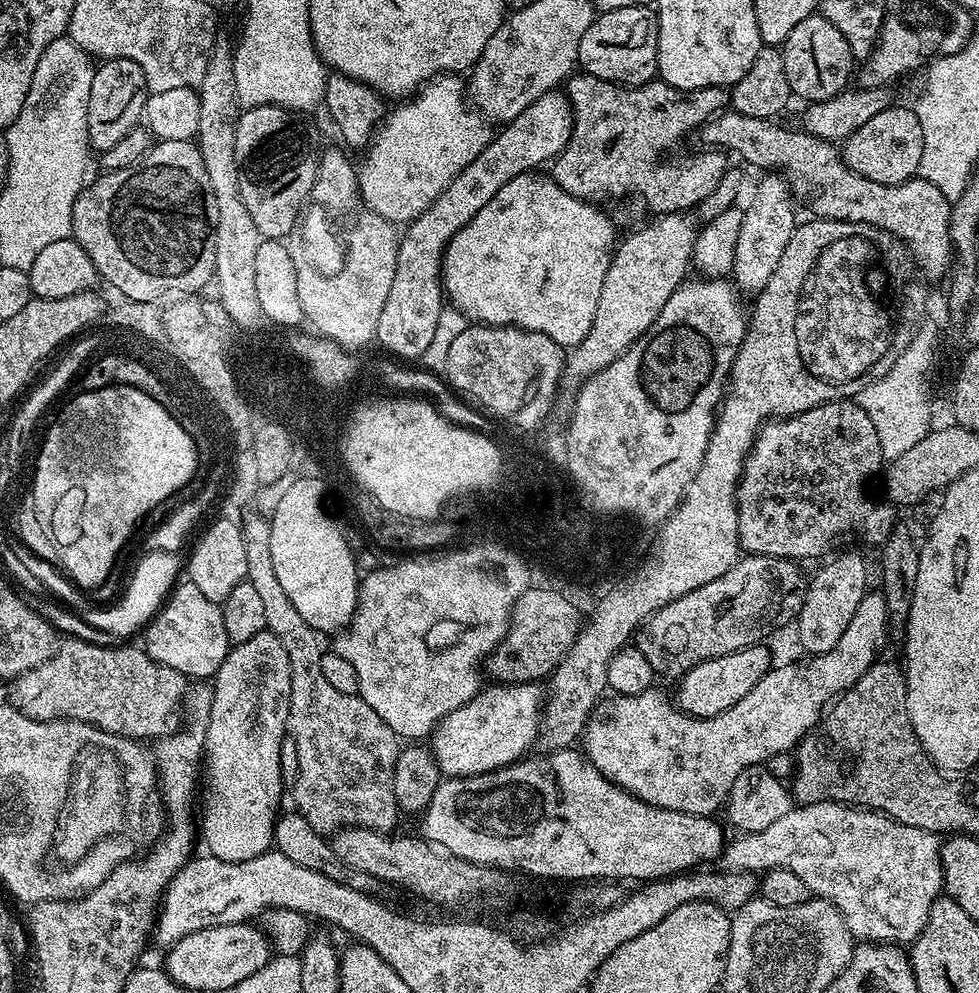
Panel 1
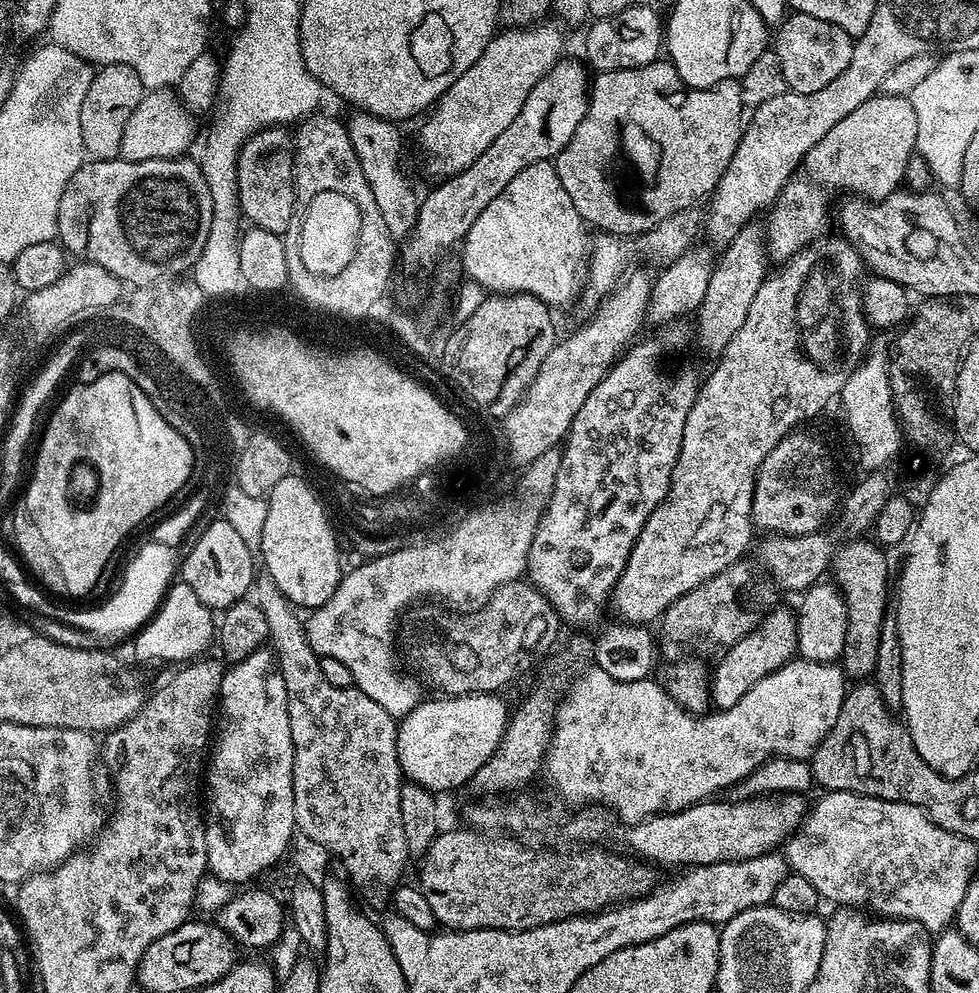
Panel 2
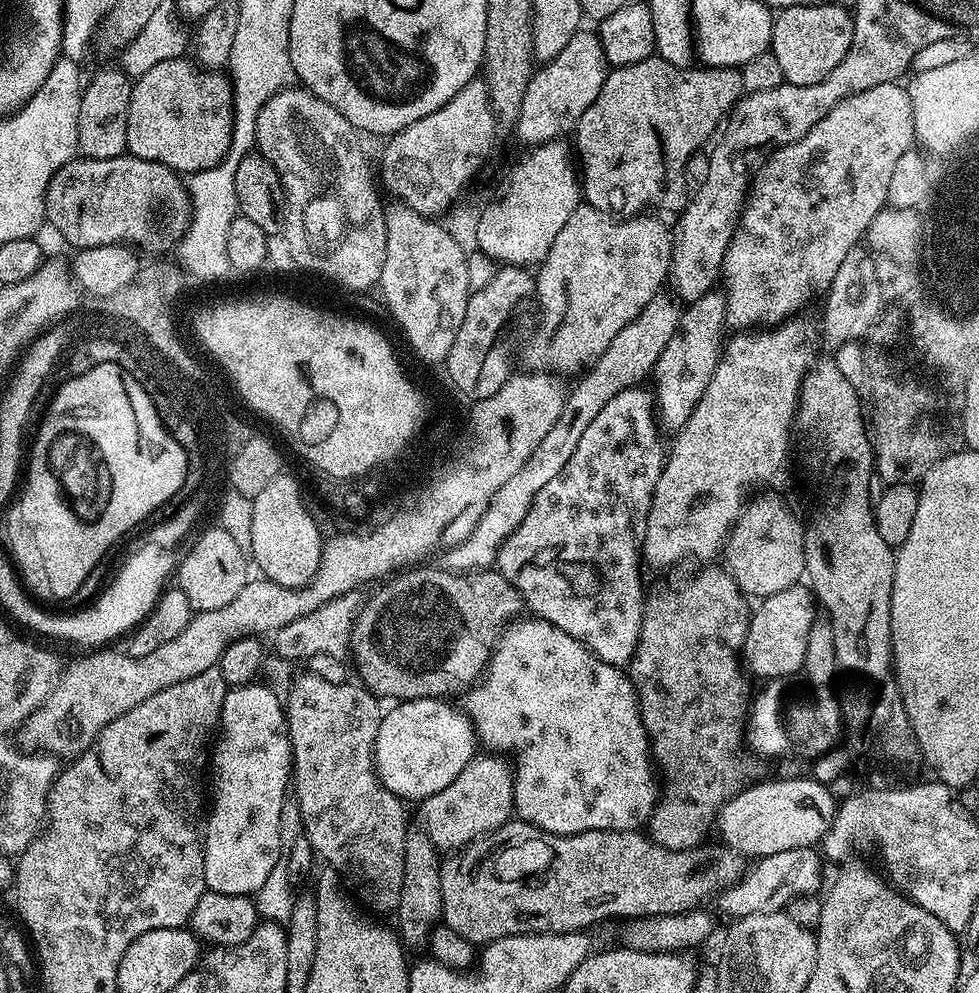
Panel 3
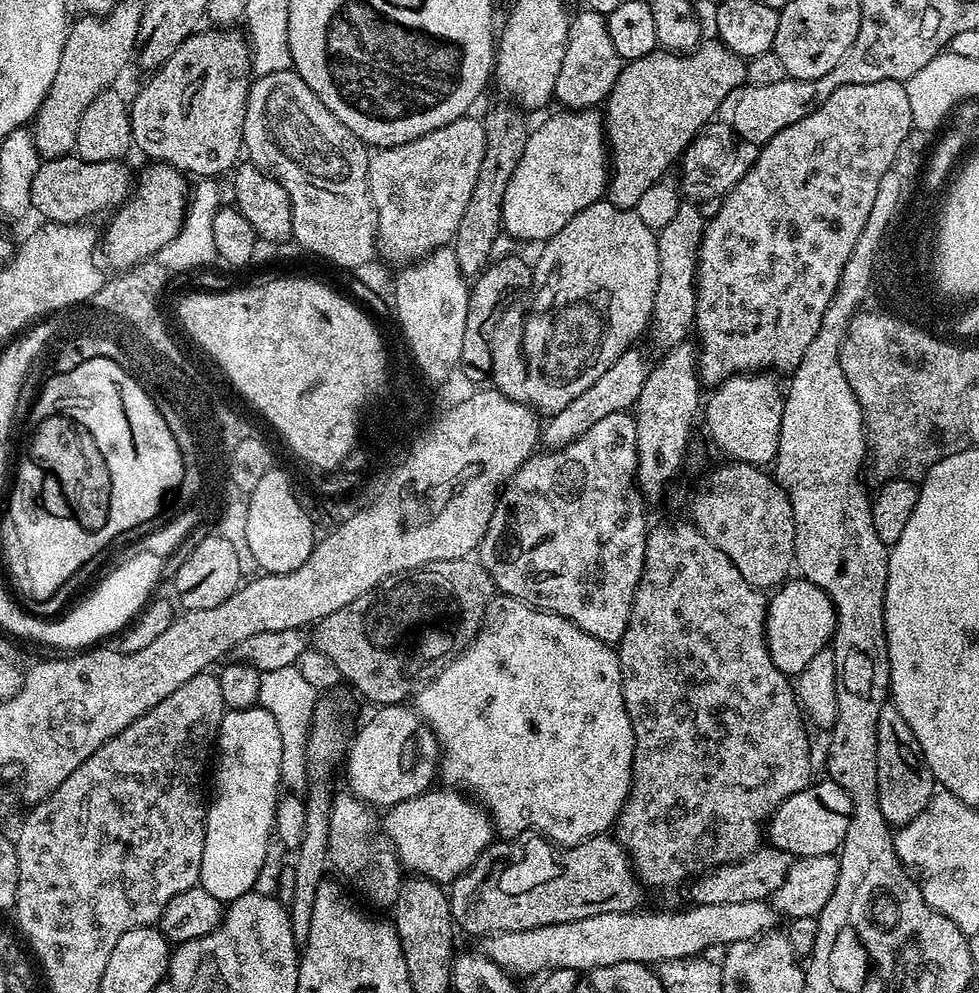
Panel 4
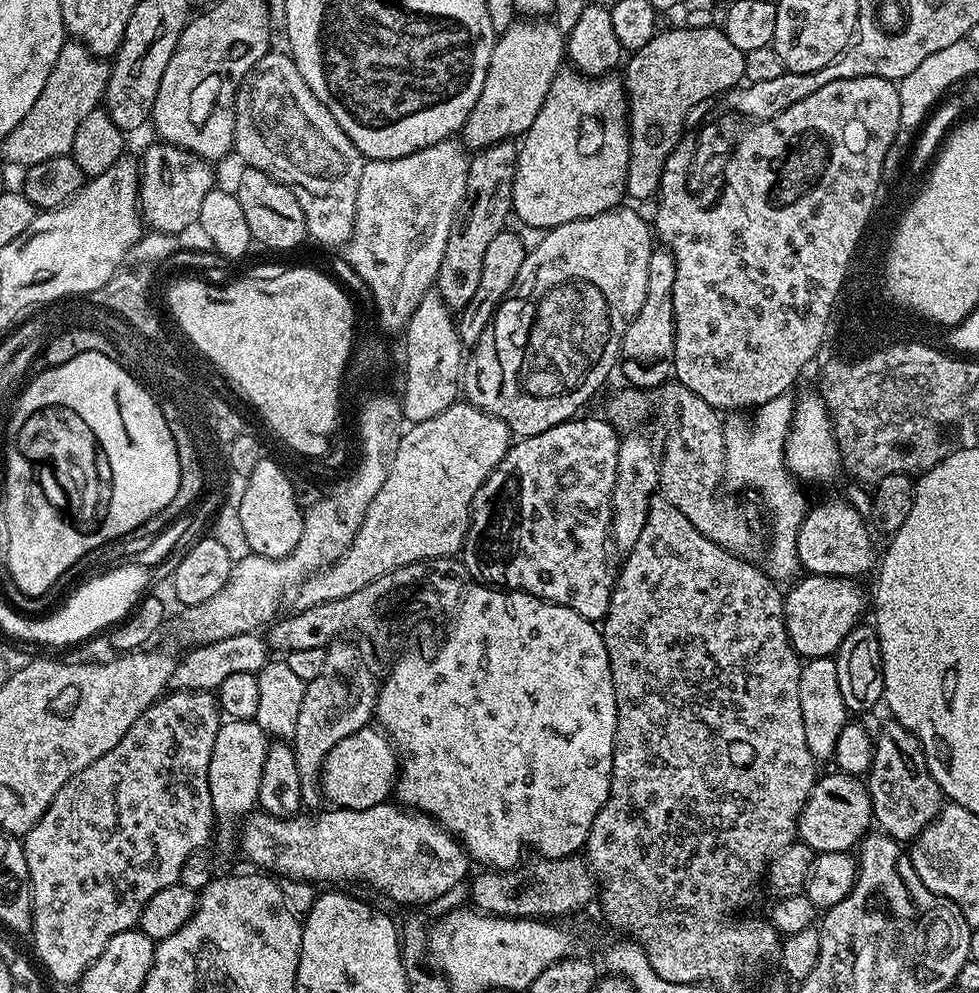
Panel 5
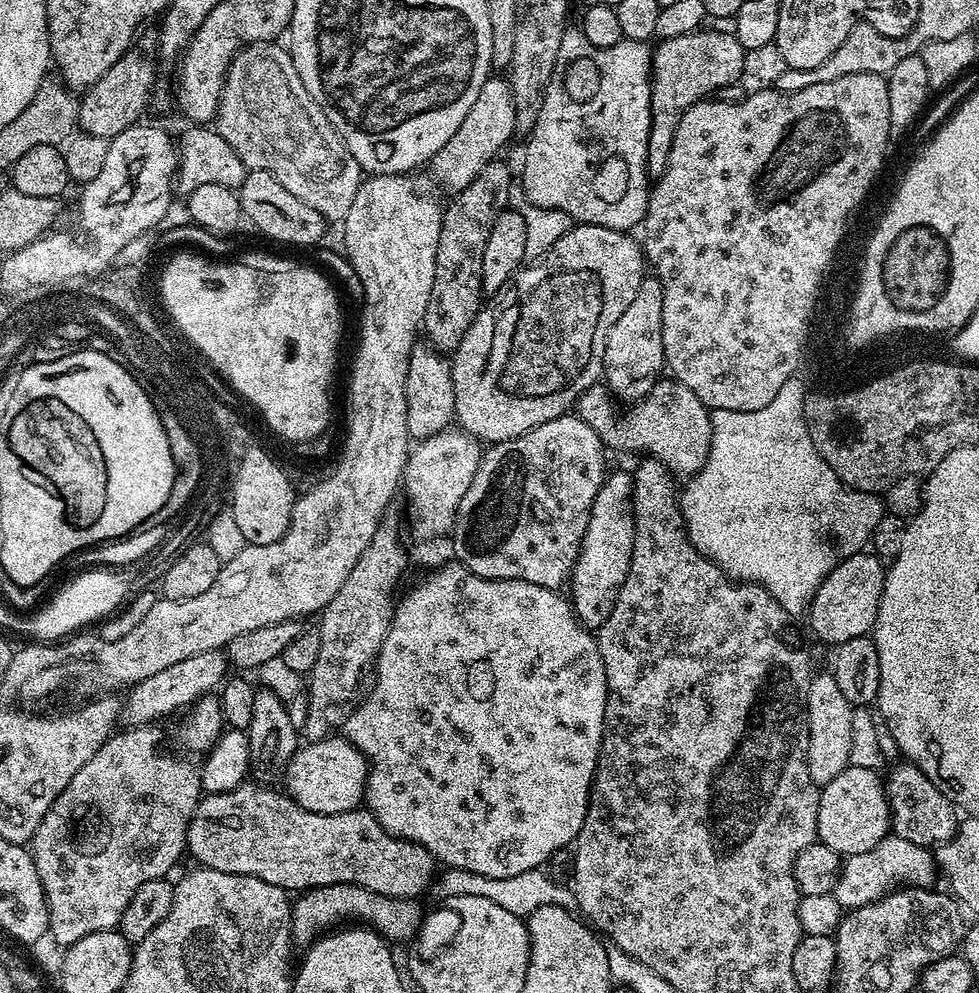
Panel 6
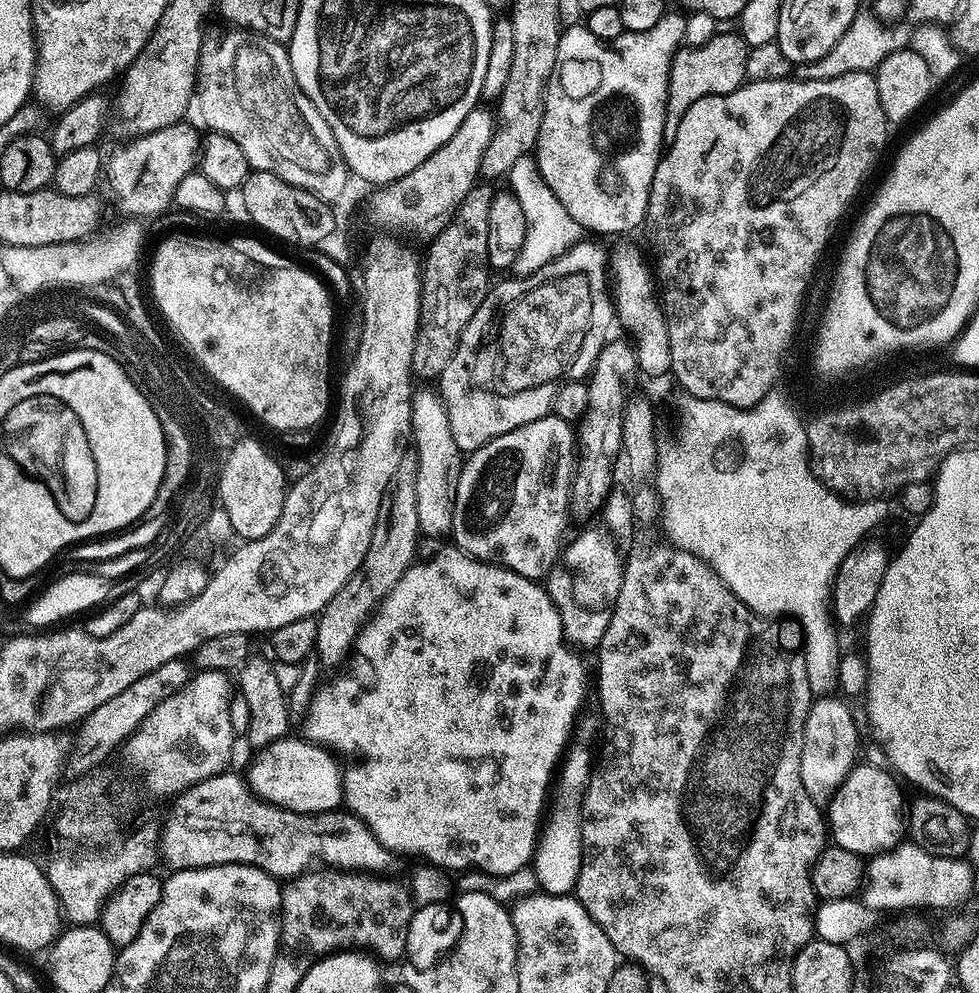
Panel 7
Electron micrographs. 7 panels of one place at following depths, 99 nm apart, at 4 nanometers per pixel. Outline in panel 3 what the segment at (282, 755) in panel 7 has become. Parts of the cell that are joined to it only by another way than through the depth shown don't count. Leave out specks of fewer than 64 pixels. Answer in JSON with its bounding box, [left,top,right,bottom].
[374,696,478,802]

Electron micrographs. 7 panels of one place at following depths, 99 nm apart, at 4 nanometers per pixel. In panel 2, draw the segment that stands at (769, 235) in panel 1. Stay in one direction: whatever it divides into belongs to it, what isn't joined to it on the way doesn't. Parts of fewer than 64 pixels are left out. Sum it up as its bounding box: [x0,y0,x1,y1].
[694,222,769,354]

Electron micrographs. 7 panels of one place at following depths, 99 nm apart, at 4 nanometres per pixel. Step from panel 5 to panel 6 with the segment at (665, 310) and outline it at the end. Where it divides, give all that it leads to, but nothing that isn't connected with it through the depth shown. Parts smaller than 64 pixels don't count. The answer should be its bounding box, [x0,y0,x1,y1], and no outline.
[603,274,665,402]

